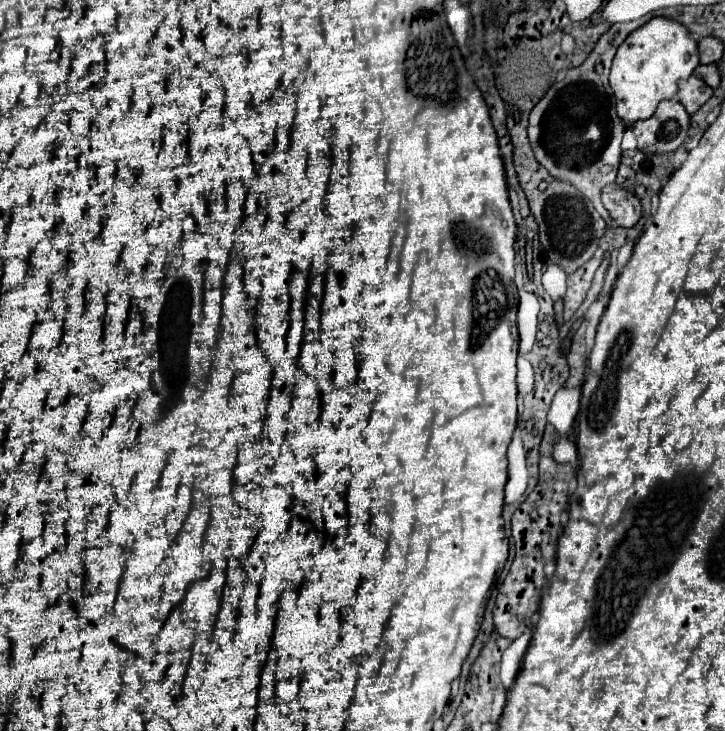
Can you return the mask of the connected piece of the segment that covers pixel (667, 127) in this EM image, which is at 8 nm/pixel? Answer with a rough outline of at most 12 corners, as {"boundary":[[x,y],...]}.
{"boundary":[[672,98],[638,120],[638,150],[676,152],[690,126]]}

